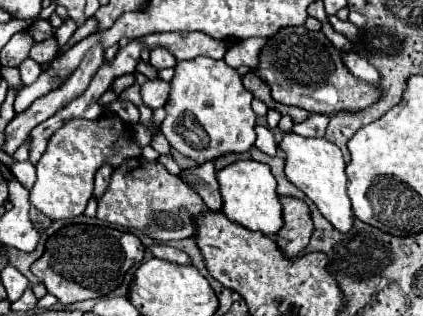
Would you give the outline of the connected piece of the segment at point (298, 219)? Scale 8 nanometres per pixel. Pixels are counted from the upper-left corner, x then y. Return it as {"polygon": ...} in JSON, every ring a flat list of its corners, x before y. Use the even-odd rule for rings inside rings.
{"polygon":[[283,197,281,203,285,211,285,227,277,233,277,245,287,257,297,257,309,245,313,235,311,211,305,201,295,197]]}

